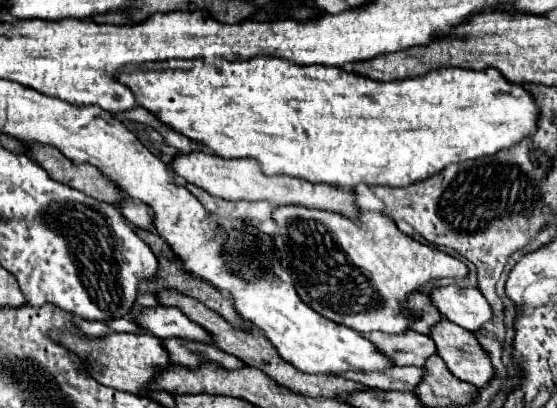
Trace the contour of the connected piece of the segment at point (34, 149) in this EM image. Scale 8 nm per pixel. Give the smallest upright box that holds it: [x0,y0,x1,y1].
[26,143,122,205]

